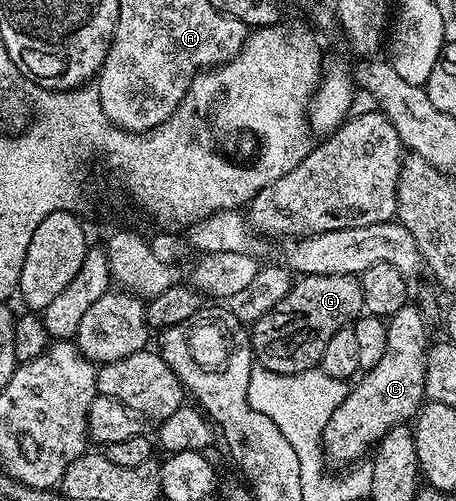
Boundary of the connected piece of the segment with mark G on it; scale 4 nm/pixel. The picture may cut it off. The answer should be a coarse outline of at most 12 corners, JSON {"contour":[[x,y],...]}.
{"contour":[[307,274],[249,330],[256,365],[312,370],[362,313],[355,274]]}

